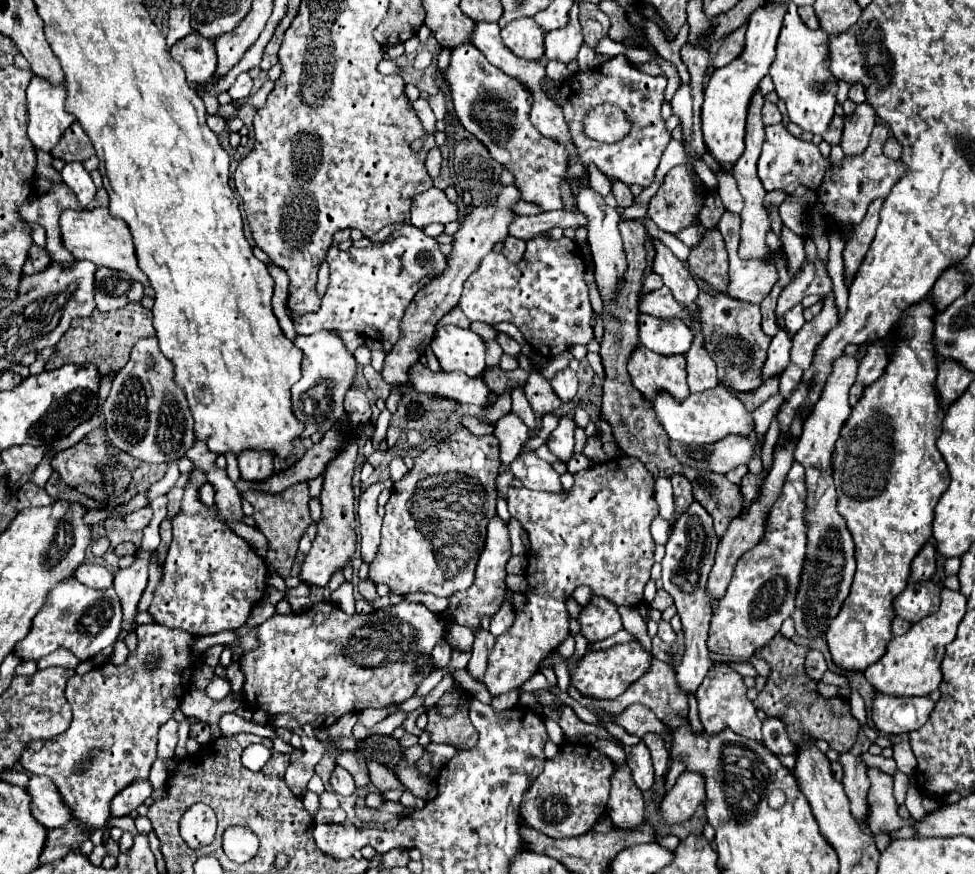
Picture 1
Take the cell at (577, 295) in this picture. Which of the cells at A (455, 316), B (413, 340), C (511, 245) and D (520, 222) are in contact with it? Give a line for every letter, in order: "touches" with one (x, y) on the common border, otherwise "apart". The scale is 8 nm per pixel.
A: touches (464, 313)
B: touches (470, 275)
C: touches (520, 258)
D: touches (535, 235)

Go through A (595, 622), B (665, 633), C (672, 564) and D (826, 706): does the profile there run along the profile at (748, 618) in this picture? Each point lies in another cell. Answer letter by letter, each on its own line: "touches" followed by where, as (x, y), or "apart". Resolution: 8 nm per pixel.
A: apart
B: apart
C: touches (708, 631)
D: touches (766, 644)

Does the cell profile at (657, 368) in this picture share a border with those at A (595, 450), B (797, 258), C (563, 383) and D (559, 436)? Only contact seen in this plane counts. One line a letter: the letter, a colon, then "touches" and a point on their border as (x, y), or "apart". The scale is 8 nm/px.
A: apart
B: apart
C: apart
D: apart

